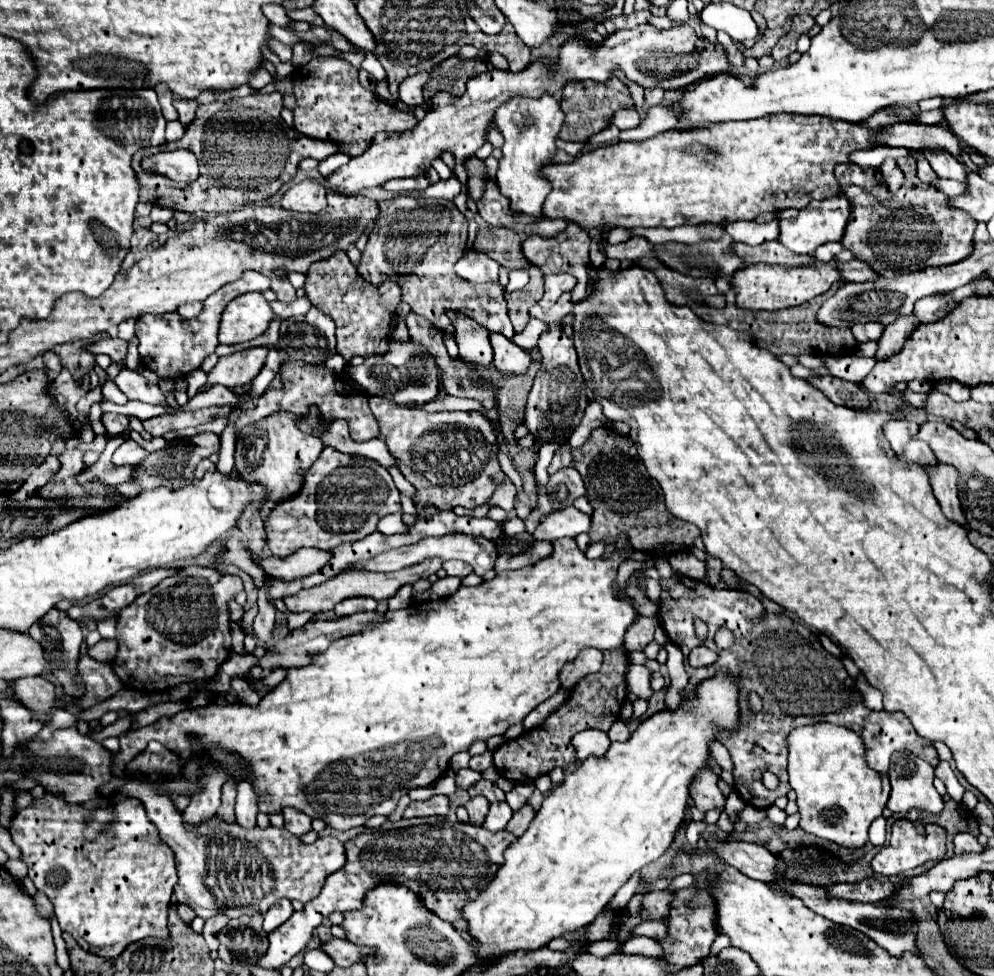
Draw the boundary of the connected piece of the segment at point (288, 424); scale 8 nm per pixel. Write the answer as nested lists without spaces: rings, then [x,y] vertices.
[[[275,412],[267,418],[261,418],[255,424],[245,426],[237,436],[237,452],[235,452],[235,470],[243,472],[247,480],[261,480],[265,488],[269,488],[269,500],[263,506],[273,506],[277,500],[291,496],[297,488],[301,488],[303,474],[311,468],[311,464],[319,458],[323,450],[323,442],[313,432],[303,432],[299,428],[303,416],[293,412]]]

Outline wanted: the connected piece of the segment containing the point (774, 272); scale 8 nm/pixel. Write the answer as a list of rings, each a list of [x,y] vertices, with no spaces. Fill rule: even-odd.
[[[813,260],[811,264],[803,266],[781,266],[781,264],[751,264],[745,268],[739,268],[731,282],[737,290],[737,306],[751,308],[751,310],[779,310],[779,308],[791,308],[803,302],[809,302],[811,298],[827,292],[831,284],[841,280],[841,272],[837,268],[837,260],[821,262]]]

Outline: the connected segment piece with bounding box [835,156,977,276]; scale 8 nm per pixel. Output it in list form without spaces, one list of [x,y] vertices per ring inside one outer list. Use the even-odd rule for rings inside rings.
[[[897,158],[897,164],[905,174],[905,182],[897,192],[889,192],[883,184],[877,184],[877,180],[873,180],[873,168],[861,168],[855,164],[837,166],[835,176],[841,180],[845,198],[853,204],[853,220],[849,220],[841,244],[881,276],[915,272],[927,266],[947,266],[969,256],[977,222],[969,214],[949,208],[947,196],[941,196],[941,192],[931,188],[929,182],[921,182],[915,176],[917,164],[913,158]],[[909,194],[919,194],[923,198],[919,208],[923,216],[921,222],[917,222],[915,216],[909,220]]]

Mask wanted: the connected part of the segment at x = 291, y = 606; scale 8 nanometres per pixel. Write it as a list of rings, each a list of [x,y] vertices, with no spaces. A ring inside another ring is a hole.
[[[425,560],[425,564],[417,564],[413,568],[405,568],[405,570],[397,570],[397,572],[363,572],[363,570],[351,570],[351,572],[343,572],[339,576],[333,576],[331,580],[317,584],[313,588],[303,588],[297,594],[285,596],[283,604],[287,606],[289,612],[293,614],[301,614],[301,612],[313,612],[315,616],[329,612],[335,608],[335,604],[339,604],[341,600],[347,598],[355,598],[355,596],[369,596],[375,600],[387,600],[391,598],[403,584],[413,584],[419,578],[429,578],[431,574],[435,574],[441,568],[441,560]]]

